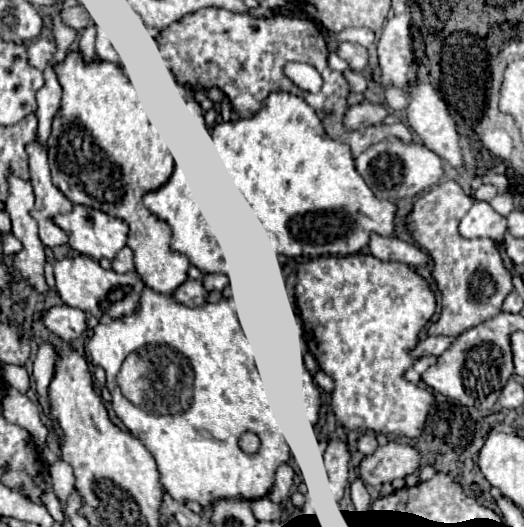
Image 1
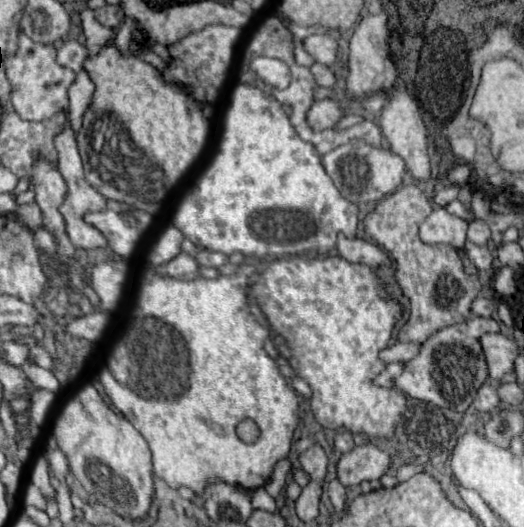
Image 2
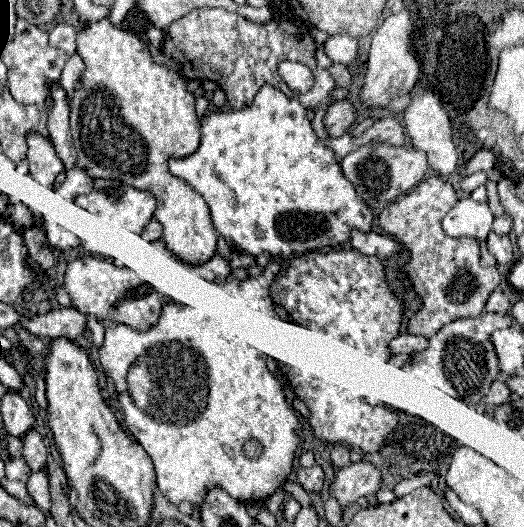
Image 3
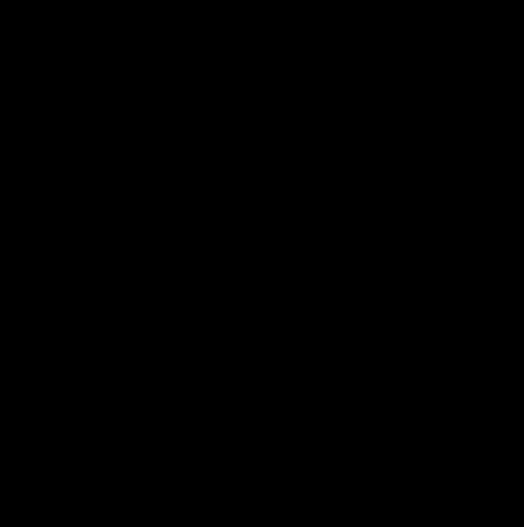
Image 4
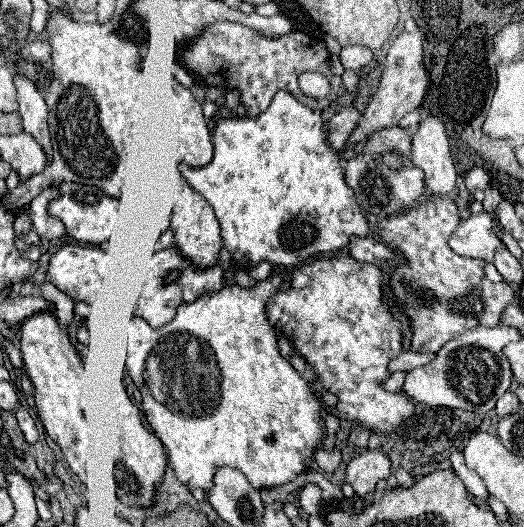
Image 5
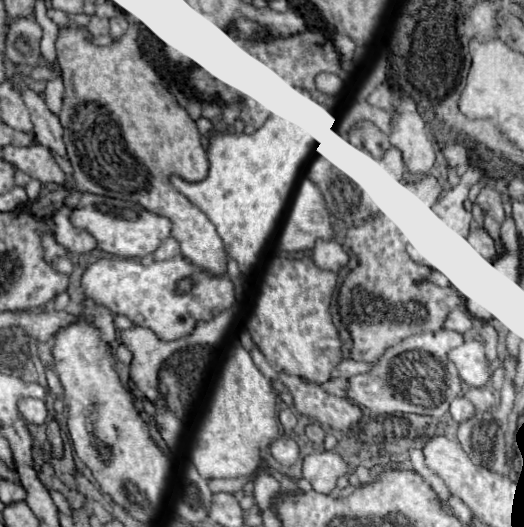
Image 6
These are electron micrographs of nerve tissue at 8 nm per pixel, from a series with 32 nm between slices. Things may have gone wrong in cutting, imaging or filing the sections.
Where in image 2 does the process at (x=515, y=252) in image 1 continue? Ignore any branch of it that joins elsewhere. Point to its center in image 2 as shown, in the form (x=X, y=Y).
(x=480, y=256)

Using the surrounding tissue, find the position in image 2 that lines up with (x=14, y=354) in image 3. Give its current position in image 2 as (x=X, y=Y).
(x=45, y=354)

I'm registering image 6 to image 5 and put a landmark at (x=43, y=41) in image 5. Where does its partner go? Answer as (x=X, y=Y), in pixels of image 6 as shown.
(x=55, y=65)

